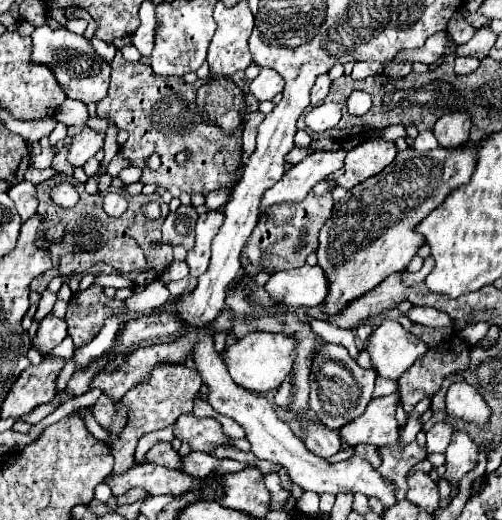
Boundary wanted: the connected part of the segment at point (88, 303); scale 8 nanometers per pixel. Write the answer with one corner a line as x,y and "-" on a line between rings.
91,285
85,291
79,291
67,307
67,325
69,325
69,337
73,339
75,347
83,347
89,341
95,339
99,329
103,327
103,321
111,315
119,315
119,331
125,327
125,323
141,317
151,315
159,309
149,309
143,313
127,311
125,303
119,299
109,299
103,293
103,287

